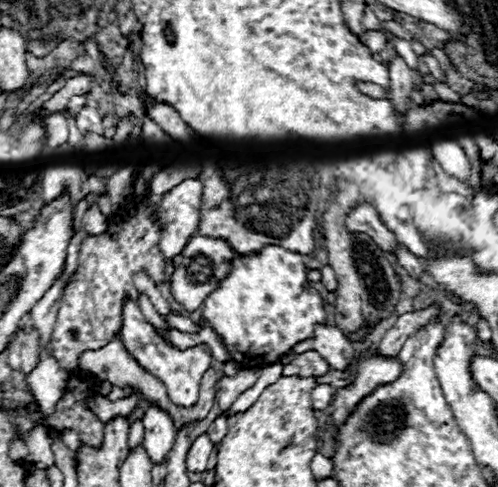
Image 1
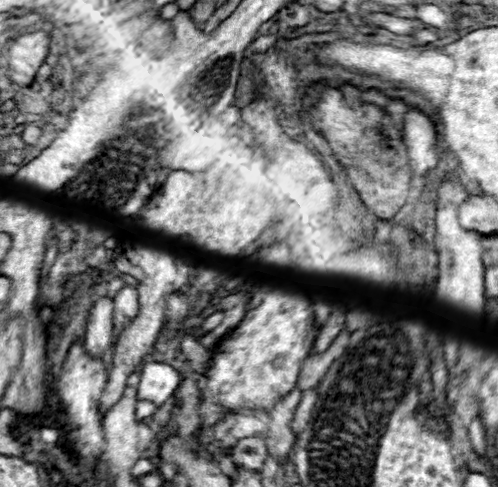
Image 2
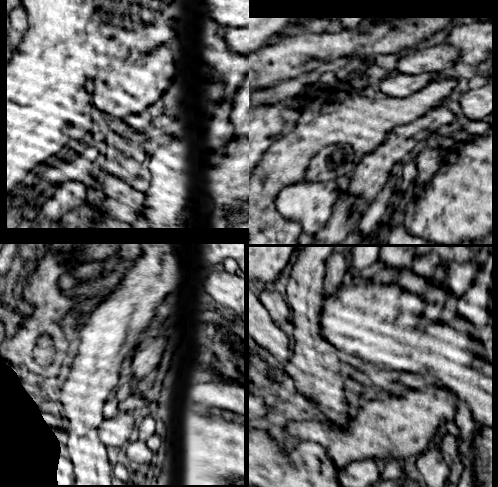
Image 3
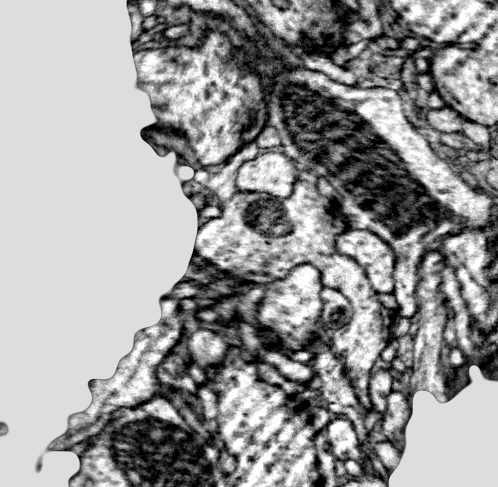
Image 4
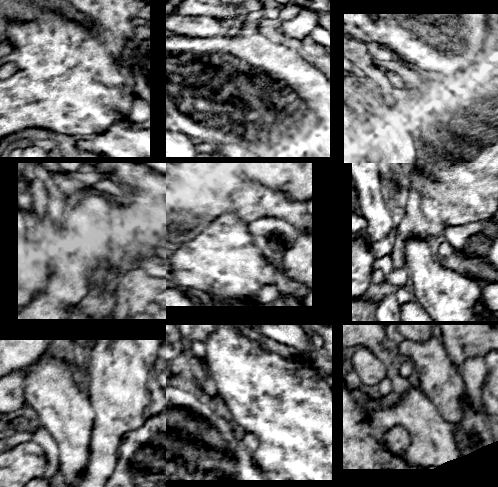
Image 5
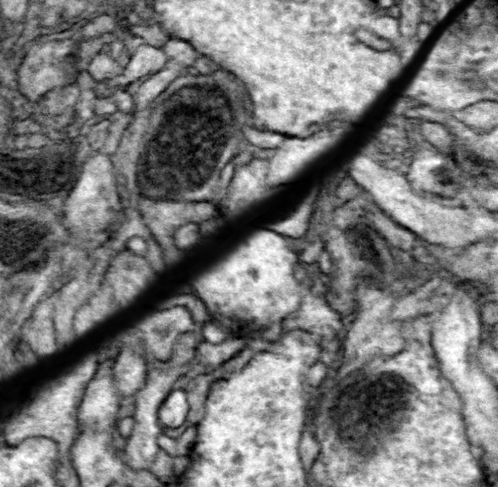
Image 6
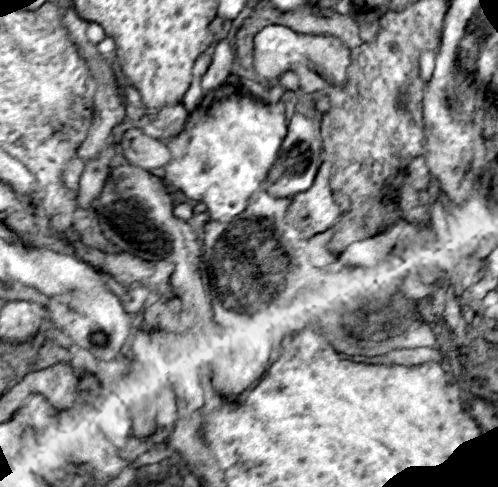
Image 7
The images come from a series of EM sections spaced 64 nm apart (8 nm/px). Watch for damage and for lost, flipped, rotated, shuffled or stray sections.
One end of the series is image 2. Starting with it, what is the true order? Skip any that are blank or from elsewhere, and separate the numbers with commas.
2, 3, 4, 5, 6, 1, 7

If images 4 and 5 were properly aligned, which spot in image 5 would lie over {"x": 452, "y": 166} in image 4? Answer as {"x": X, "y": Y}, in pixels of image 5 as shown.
{"x": 325, "y": 69}

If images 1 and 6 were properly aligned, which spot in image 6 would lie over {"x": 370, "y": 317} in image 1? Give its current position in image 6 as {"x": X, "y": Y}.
{"x": 366, "y": 298}

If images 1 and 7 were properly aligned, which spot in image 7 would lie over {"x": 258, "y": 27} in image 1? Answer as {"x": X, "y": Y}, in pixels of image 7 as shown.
{"x": 356, "y": 456}

